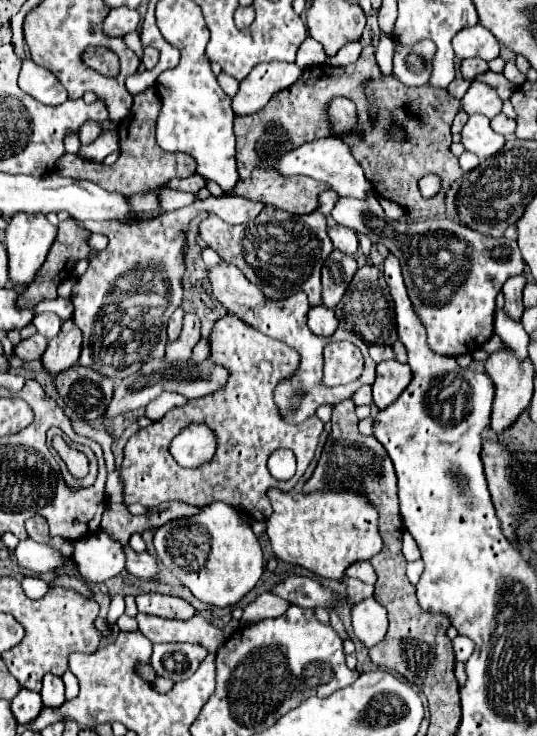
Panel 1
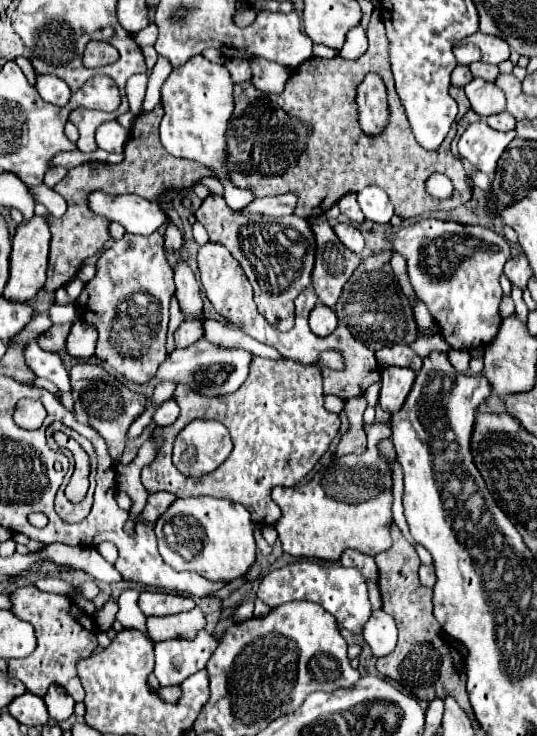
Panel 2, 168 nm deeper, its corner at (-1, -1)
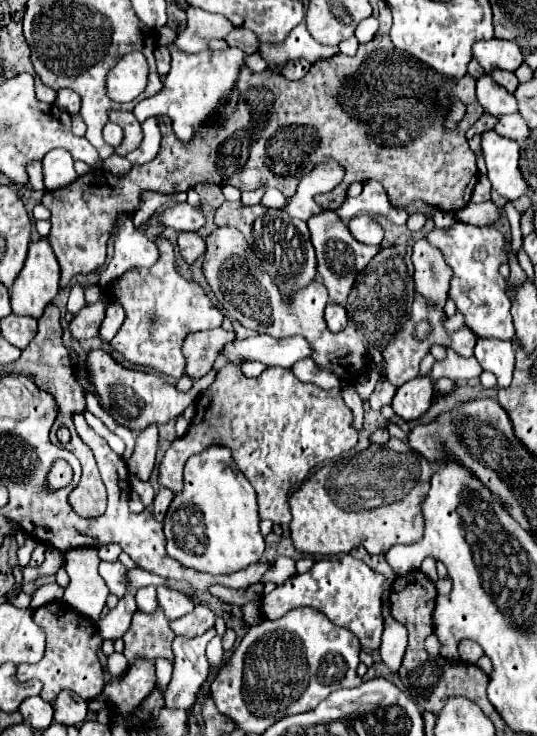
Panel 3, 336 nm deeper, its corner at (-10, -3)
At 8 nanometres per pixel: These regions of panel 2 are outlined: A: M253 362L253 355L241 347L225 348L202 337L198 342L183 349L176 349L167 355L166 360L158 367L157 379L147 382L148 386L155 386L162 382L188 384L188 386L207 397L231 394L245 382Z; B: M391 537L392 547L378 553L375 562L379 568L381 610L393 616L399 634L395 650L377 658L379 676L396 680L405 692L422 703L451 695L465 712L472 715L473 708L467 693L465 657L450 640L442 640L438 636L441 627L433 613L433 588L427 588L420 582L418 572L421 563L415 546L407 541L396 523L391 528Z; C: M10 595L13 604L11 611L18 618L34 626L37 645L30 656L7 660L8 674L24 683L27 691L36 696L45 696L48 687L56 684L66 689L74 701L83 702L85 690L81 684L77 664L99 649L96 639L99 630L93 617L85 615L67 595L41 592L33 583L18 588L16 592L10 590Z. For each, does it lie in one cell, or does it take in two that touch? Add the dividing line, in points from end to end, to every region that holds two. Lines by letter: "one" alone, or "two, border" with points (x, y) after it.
A: one
B: one
C: one

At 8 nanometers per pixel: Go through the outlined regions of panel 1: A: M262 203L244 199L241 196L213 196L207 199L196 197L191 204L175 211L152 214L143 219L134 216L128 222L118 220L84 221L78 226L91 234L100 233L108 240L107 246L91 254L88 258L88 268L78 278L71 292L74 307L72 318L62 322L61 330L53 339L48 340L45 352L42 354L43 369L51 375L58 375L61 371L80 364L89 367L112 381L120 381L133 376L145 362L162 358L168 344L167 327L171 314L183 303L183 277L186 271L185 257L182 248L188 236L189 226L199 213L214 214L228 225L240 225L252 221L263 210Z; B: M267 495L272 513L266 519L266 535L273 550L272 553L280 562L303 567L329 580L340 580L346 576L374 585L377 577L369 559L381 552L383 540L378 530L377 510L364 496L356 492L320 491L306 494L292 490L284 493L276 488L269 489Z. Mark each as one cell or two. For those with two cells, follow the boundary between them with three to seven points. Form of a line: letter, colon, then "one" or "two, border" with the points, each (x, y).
A: two, border (72, 318), (81, 332), (81, 350), (77, 359), (78, 363)
B: two, border (368, 560), (364, 559), (353, 562), (344, 572), (345, 575)

